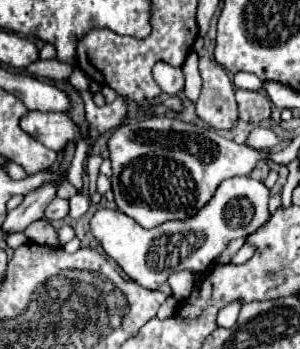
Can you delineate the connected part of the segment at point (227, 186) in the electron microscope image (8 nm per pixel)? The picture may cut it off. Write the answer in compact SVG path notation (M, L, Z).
M235 176L221 182L209 204L201 208L197 216L187 220L165 222L159 228L145 230L119 210L101 208L91 220L91 232L133 282L147 290L157 290L163 282L167 282L171 272L191 270L195 274L203 274L231 240L245 238L255 232L269 218L269 198L271 192L263 182L251 176Z

